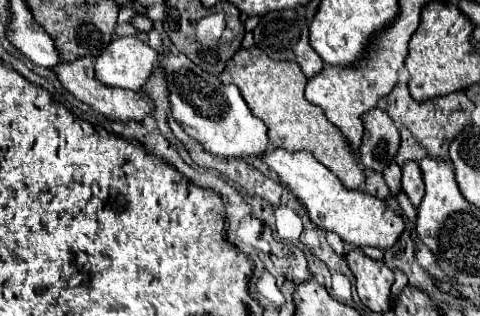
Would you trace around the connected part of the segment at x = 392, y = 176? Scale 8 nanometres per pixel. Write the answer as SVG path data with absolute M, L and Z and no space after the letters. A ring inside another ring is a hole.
M391 162L389 168L385 168L383 178L385 178L385 182L389 184L391 192L397 196L397 194L399 194L399 186L401 186L401 182L399 182L399 180L401 180L401 168L399 168L395 162Z

